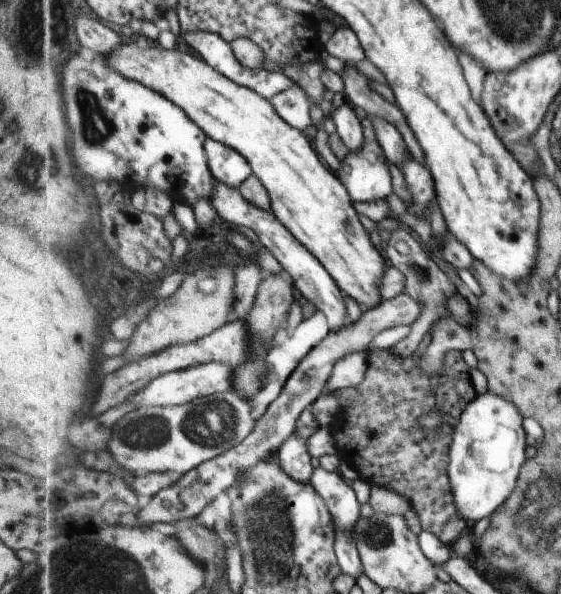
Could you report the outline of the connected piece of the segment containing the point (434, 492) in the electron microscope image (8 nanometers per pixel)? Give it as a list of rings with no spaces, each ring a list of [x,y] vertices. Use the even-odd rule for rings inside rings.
[[[428,332],[423,337],[418,353],[403,360],[388,350],[374,350],[369,357],[371,364],[366,379],[353,388],[342,388],[332,392],[339,402],[339,412],[335,416],[337,447],[340,458],[348,461],[359,473],[360,479],[370,485],[387,487],[406,496],[421,517],[423,529],[435,533],[445,544],[451,546],[460,535],[468,530],[465,517],[458,511],[451,479],[449,478],[449,451],[453,445],[453,433],[460,421],[463,411],[470,402],[477,398],[477,389],[471,378],[471,368],[464,363],[461,351],[448,350],[441,372],[429,376],[421,368],[425,351],[430,347],[433,334]],[[431,409],[440,409],[443,413],[443,424],[438,431],[427,431],[423,428],[421,418]]]

